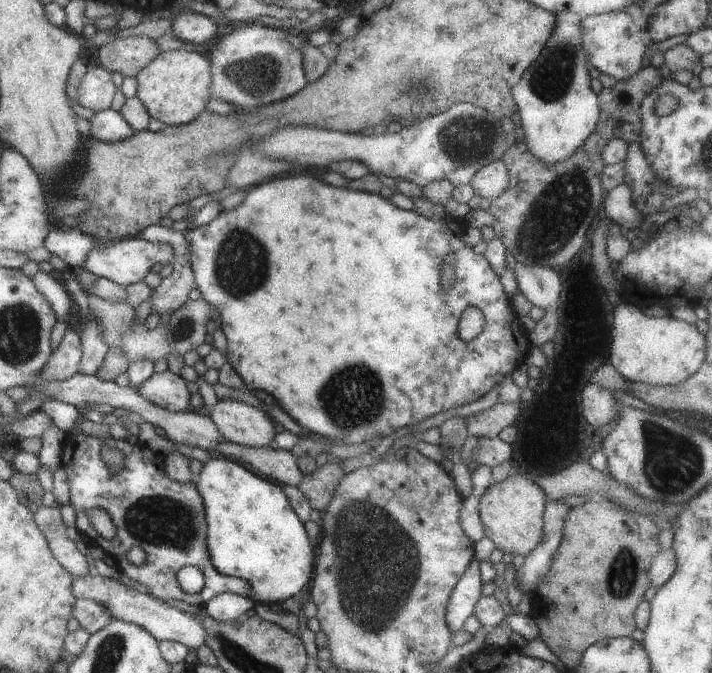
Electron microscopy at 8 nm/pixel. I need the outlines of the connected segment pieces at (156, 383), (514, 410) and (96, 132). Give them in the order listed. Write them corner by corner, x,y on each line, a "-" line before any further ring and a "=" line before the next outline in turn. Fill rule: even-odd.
169,369
160,373
154,372
134,390
149,402
172,413
184,411
188,405
189,393
185,380
=
520,400
494,403
491,407
467,417
466,429
469,436
495,438
500,430
513,425
519,416
=
109,107
95,112
89,121
89,132
93,139
101,142
112,143
129,138
134,130
123,120
119,111

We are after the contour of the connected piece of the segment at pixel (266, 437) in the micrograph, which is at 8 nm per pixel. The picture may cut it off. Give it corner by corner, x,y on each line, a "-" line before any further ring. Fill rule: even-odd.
217,399
208,417
227,443
244,447
273,445
275,422
256,406

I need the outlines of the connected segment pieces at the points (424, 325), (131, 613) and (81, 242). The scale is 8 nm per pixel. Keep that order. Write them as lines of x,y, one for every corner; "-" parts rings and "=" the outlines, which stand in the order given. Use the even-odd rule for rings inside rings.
299,171
261,181
245,194
235,208
221,210
209,222
189,230
185,229
182,234
188,244
188,261
194,286
199,290
200,297
218,311
221,320
219,327
226,340
226,360
239,375
244,386
272,396
272,400
281,410
302,429
312,432
316,437
320,434
331,440
331,443
361,444
378,436
382,438
392,436
397,428
411,427
429,416
477,400
499,383
503,376
518,367
529,352
530,342
527,334
521,330
512,331
517,315
503,293
499,276
491,270
482,255
475,254
472,248
463,244
461,237
465,228
467,228
465,219
446,216
444,219
433,221
419,215
415,210
399,209
379,195
331,186
313,178
313,175
306,171
-
449,252
455,254
453,260
455,279
449,290
443,290
439,284
439,269
444,256
-
466,306
475,306
484,316
485,324
475,338
463,342
455,336
455,332
459,314
=
81,575
71,581
70,589
75,599
91,599
98,602
108,612
111,619
122,620
144,628
157,642
173,641
188,649
195,649
204,644
206,632
201,623
188,612
183,612
151,598
137,590
123,585
120,581
99,575
=
81,228
74,230
52,229
46,234
42,247
52,255
61,258
67,267
80,266
87,253
97,244
91,235
83,232

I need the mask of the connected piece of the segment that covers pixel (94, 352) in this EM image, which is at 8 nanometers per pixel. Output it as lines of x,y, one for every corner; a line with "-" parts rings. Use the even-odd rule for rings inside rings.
87,314
83,326
80,328
79,338
81,356
78,362
78,372
93,375
101,364
108,346
104,344
100,326

